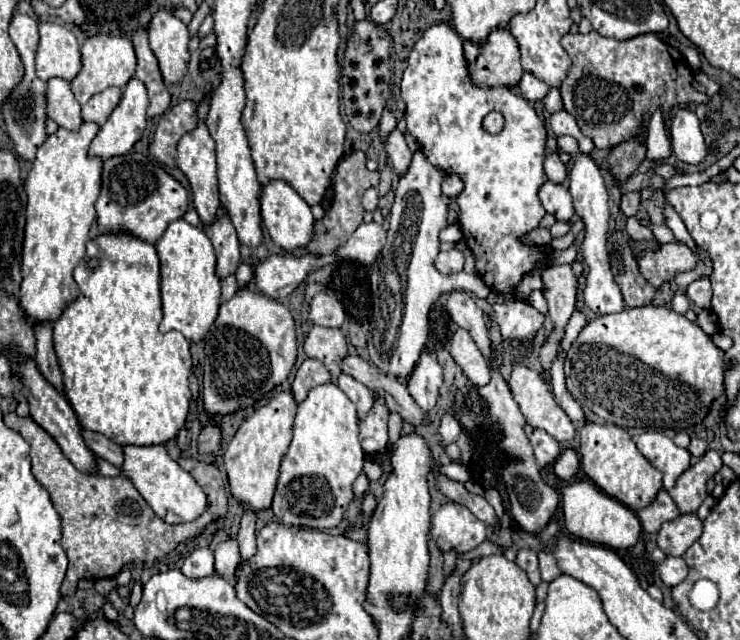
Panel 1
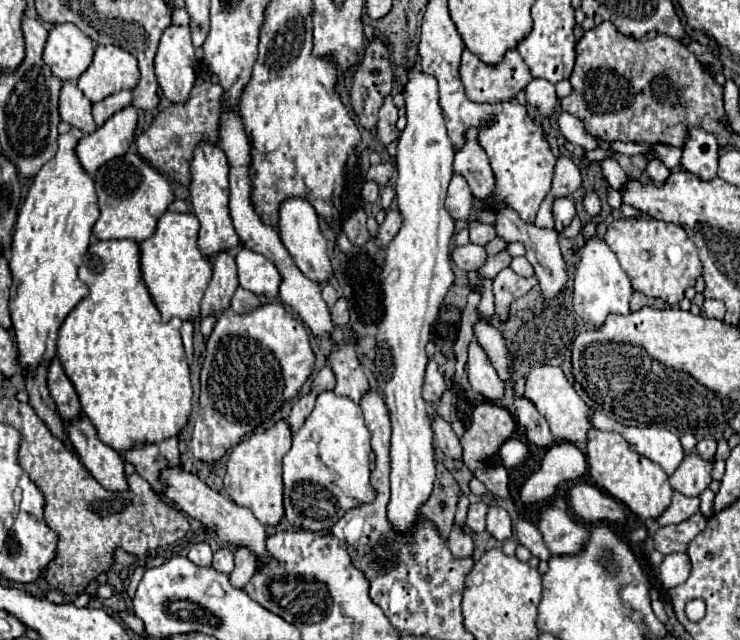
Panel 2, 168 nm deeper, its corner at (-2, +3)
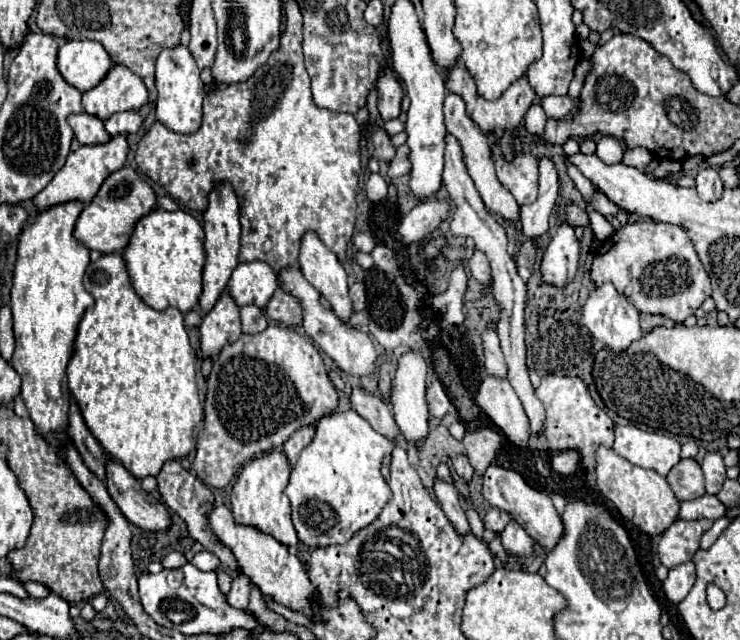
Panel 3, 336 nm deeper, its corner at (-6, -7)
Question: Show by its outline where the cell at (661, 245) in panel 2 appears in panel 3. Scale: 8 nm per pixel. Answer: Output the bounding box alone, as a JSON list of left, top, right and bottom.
[591,222,711,322]

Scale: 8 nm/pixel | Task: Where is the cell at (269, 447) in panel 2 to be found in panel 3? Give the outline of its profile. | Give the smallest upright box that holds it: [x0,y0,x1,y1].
[231,450,297,546]

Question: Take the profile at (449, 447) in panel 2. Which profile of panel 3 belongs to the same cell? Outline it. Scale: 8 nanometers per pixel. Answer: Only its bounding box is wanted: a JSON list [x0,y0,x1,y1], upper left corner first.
[453,454,473,482]

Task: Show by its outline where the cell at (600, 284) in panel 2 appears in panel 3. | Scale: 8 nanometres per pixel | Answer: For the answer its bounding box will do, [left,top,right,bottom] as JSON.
[581,284,643,350]

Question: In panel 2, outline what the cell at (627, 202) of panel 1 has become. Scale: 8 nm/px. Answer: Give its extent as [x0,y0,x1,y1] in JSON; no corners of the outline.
[601,159,627,191]

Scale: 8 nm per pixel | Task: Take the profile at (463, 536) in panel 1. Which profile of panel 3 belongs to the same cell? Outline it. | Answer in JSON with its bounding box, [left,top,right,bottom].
[483,508,511,534]

